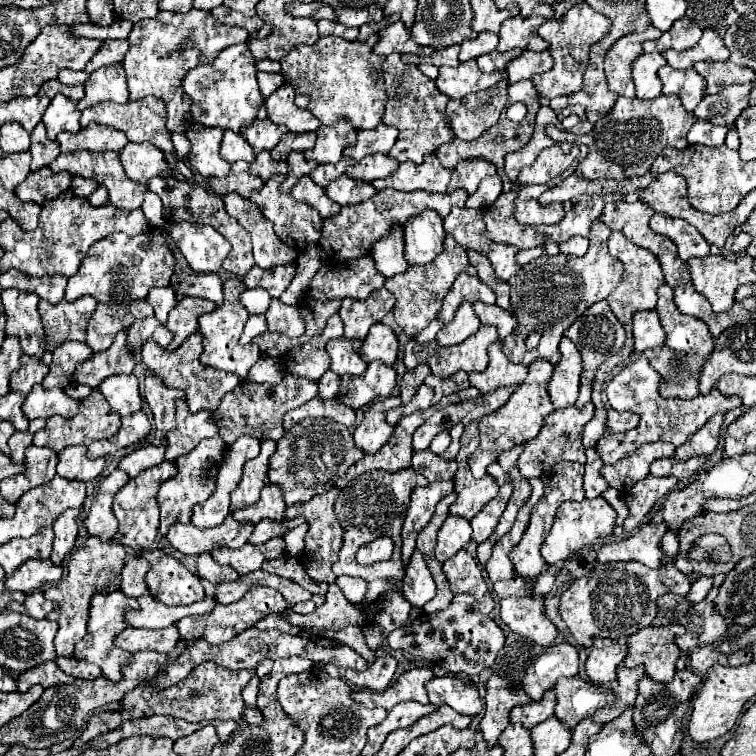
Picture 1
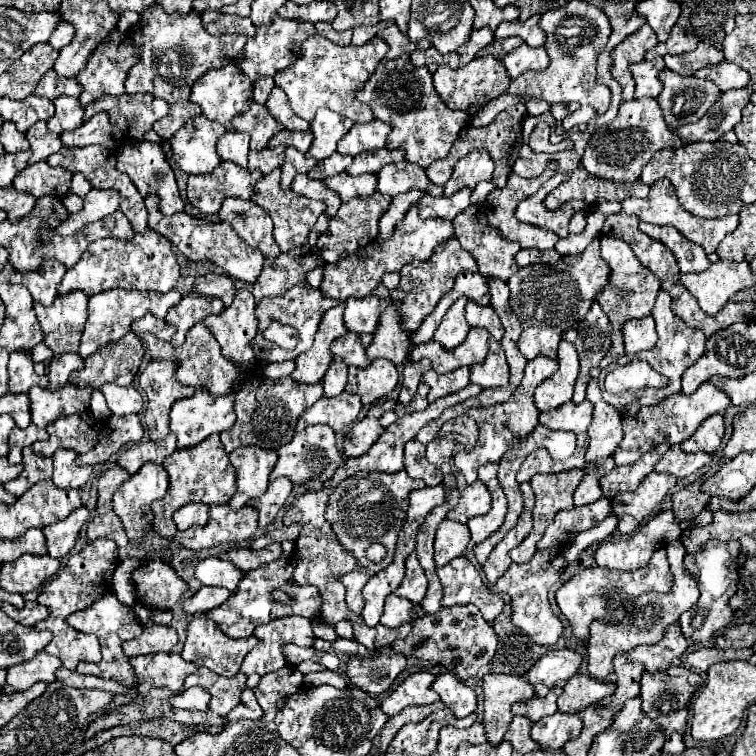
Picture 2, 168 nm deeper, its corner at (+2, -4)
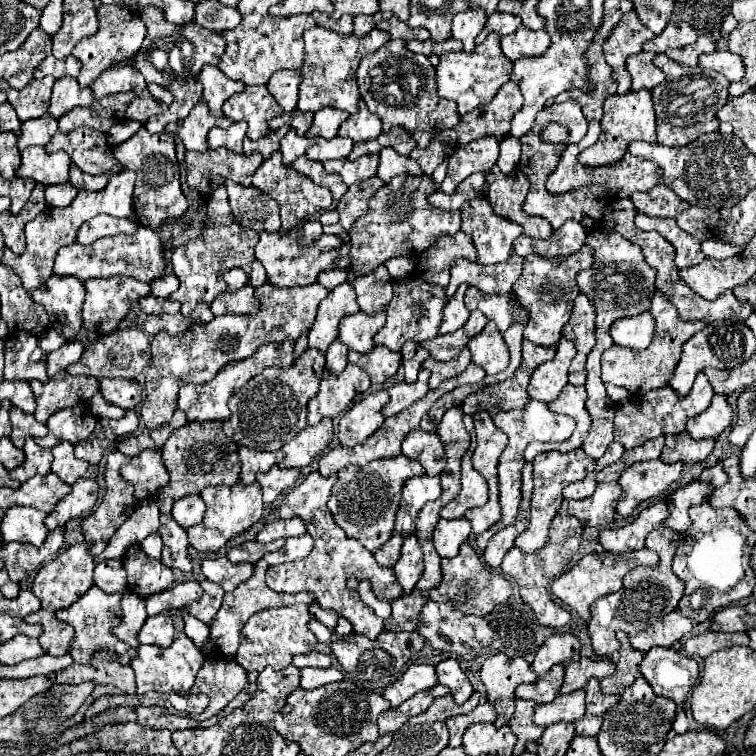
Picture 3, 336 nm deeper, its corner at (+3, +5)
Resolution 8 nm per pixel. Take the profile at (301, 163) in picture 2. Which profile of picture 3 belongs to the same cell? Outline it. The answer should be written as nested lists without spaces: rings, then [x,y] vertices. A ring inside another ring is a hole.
[[[293,129],[281,139],[281,153],[283,153],[283,163],[289,167],[293,163],[293,159],[305,155],[307,147],[311,147],[315,143],[315,139],[309,137],[299,137]]]

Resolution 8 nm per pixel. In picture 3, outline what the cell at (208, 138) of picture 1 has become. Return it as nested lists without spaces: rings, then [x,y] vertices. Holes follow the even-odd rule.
[[[201,99],[191,113],[175,123],[169,123],[165,131],[177,131],[181,135],[181,141],[189,151],[207,151],[207,133],[211,127],[229,127],[233,121],[229,117],[213,117]]]

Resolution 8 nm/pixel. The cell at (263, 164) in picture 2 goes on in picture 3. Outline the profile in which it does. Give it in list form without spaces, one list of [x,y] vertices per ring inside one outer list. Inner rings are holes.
[[[283,125],[281,129],[277,129],[277,131],[275,131],[275,135],[273,135],[273,133],[269,133],[269,135],[265,135],[265,137],[257,139],[257,141],[253,141],[253,139],[249,139],[249,137],[246,136],[243,141],[244,154],[250,155],[251,151],[259,151],[259,153],[267,159],[273,151],[277,151],[277,149],[279,149],[279,139],[281,139],[281,137],[285,137],[285,133],[287,133],[289,129],[291,129],[289,125]]]

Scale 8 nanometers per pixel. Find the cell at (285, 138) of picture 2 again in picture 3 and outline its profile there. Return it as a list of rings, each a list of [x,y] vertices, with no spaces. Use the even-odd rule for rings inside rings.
[[[299,109],[293,111],[293,113],[283,113],[281,117],[275,117],[273,121],[269,121],[269,129],[275,131],[275,129],[279,129],[285,123],[289,123],[295,129],[297,135],[305,135],[309,125],[313,123],[313,113],[301,113]]]

